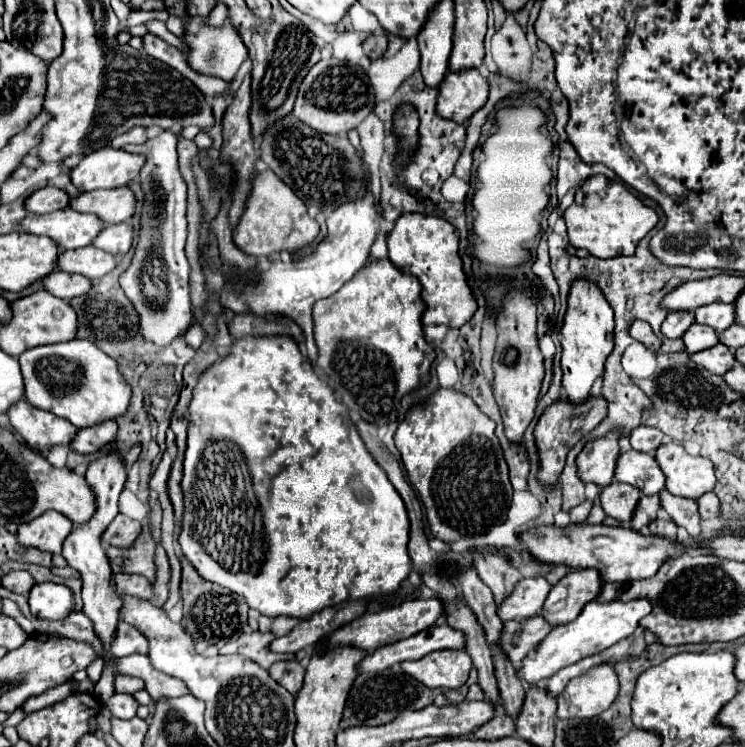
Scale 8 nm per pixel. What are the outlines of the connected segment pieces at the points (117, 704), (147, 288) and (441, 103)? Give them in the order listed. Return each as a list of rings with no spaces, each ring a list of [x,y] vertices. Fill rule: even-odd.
[[[114,694],[108,702],[106,702],[108,710],[112,712],[112,716],[116,718],[122,718],[122,720],[130,720],[136,716],[136,708],[138,708],[138,702],[134,700],[134,696],[130,694]]]
[[[166,130],[144,144],[128,144],[124,150],[142,154],[146,164],[140,170],[144,192],[140,208],[140,236],[128,270],[120,276],[120,288],[138,312],[138,326],[144,340],[166,348],[172,340],[186,334],[192,326],[190,264],[186,258],[186,182],[178,170],[178,138]]]
[[[478,68],[448,72],[438,86],[438,114],[454,122],[466,122],[488,100],[488,80]]]

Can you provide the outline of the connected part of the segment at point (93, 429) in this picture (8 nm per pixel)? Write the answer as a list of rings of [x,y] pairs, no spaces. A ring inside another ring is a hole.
[[[104,420],[94,426],[78,428],[72,442],[70,442],[70,448],[80,454],[92,454],[98,448],[108,448],[114,442],[116,428],[118,426],[114,420]]]

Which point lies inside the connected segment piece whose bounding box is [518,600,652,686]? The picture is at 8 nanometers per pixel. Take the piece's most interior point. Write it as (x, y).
(599, 626)

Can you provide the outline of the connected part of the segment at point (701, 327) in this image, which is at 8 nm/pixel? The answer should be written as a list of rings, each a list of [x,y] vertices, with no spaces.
[[[692,324],[686,334],[682,336],[684,344],[686,344],[686,350],[690,354],[694,352],[700,352],[700,350],[706,350],[706,348],[712,348],[714,344],[718,344],[718,332],[706,324]]]

